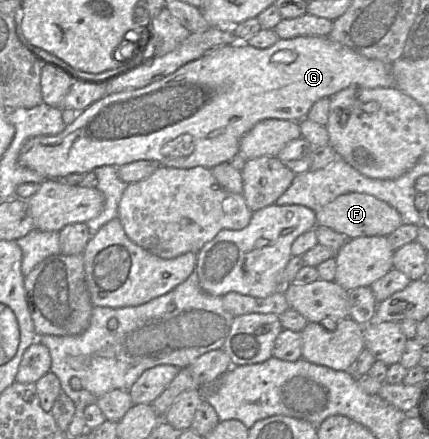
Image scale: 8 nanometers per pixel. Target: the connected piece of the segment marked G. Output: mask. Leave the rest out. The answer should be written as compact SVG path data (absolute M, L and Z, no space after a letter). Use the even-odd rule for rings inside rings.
M299 36L291 39L279 39L274 45L265 49L256 48L243 42L236 42L232 45L217 47L201 58L190 61L174 73L145 87L103 96L84 110L79 111L76 119L72 123L67 124L60 133L56 135L35 136L28 139L21 148L19 163L39 173L45 179L60 179L69 174L86 174L100 166L120 167L139 160L154 160L165 167L189 169L202 166L211 169L223 162L229 162L237 155L242 137L258 122L265 119L285 119L299 122L306 118L315 102L324 97L331 97L351 85L364 88L394 87L391 64L362 56L352 49L331 40L328 36Z

